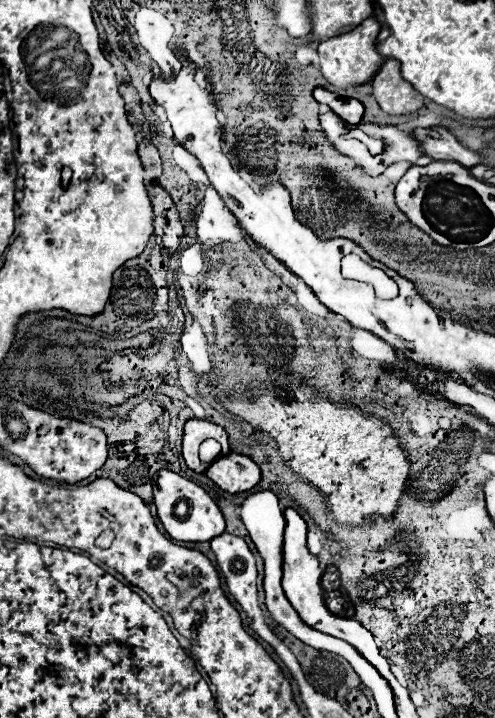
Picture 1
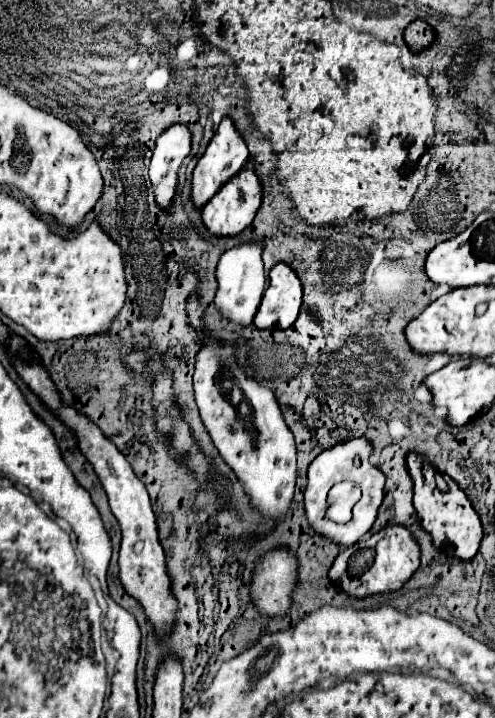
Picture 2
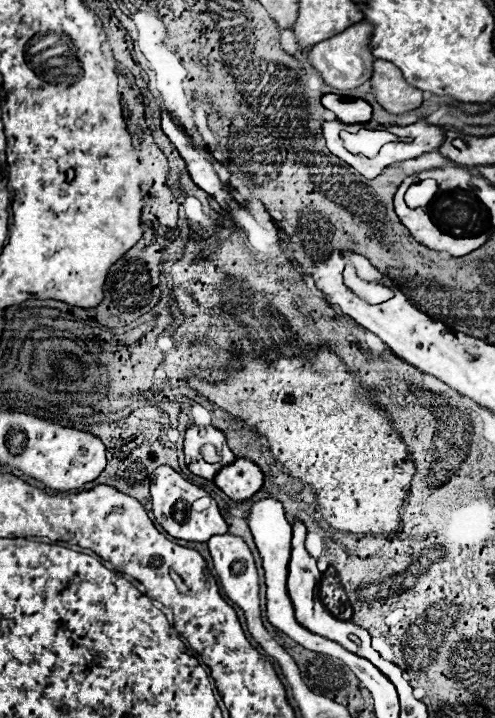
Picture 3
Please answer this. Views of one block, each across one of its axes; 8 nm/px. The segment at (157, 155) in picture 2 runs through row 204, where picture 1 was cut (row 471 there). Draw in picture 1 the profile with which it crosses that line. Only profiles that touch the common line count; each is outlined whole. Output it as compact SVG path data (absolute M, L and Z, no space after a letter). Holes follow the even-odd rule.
M158 472L158 478L154 482L154 504L158 508L158 518L174 540L208 542L224 532L224 516L216 502L204 492L204 488L176 472Z

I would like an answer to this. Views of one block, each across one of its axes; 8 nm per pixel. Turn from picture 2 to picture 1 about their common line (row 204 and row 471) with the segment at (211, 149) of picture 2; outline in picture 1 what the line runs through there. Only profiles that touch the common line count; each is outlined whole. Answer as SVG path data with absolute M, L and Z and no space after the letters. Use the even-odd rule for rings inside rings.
M192 418L184 424L184 460L188 464L188 468L192 468L194 472L204 472L206 464L198 458L198 448L204 440L208 438L214 438L222 444L222 454L224 452L230 452L230 446L228 446L228 432L210 422L210 420L198 420L198 418Z

